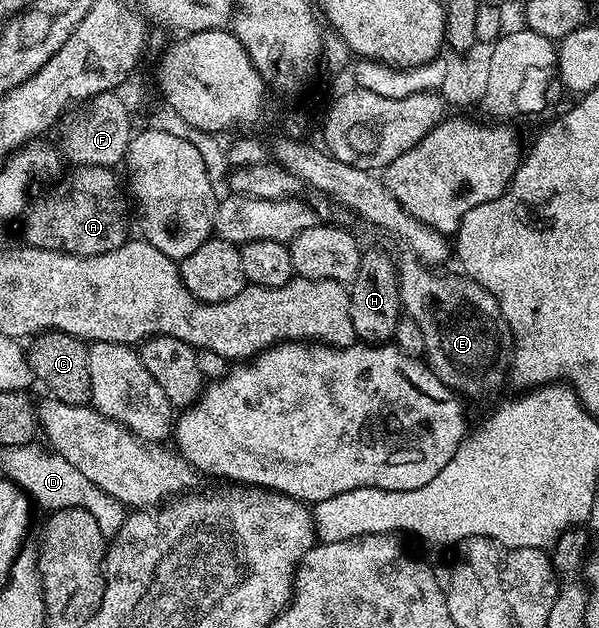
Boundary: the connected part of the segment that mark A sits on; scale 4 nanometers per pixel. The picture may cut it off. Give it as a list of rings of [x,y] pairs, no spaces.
[[[83,165],[72,169],[73,181],[62,190],[58,196],[45,196],[42,200],[34,199],[24,213],[26,245],[35,248],[50,248],[56,252],[69,252],[72,256],[98,256],[107,254],[125,241],[130,239],[129,232],[129,204],[120,192],[123,184],[117,181],[117,176],[112,167],[101,165]]]

